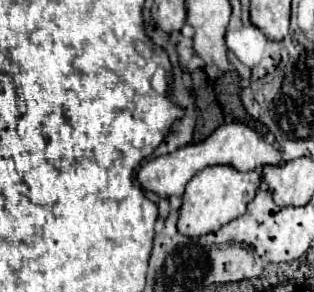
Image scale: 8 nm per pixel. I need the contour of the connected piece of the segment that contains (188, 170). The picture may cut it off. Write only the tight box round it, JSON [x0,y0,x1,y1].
[138,122,282,196]

